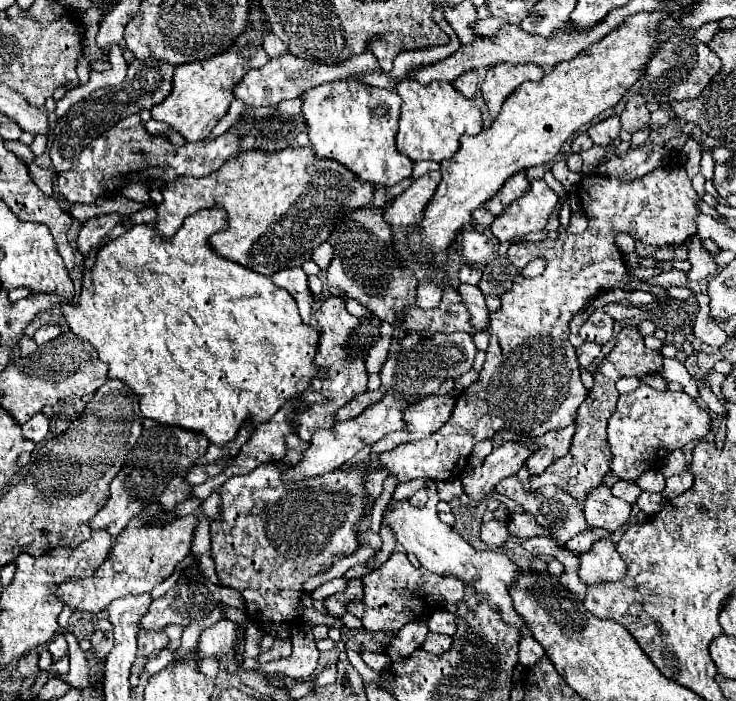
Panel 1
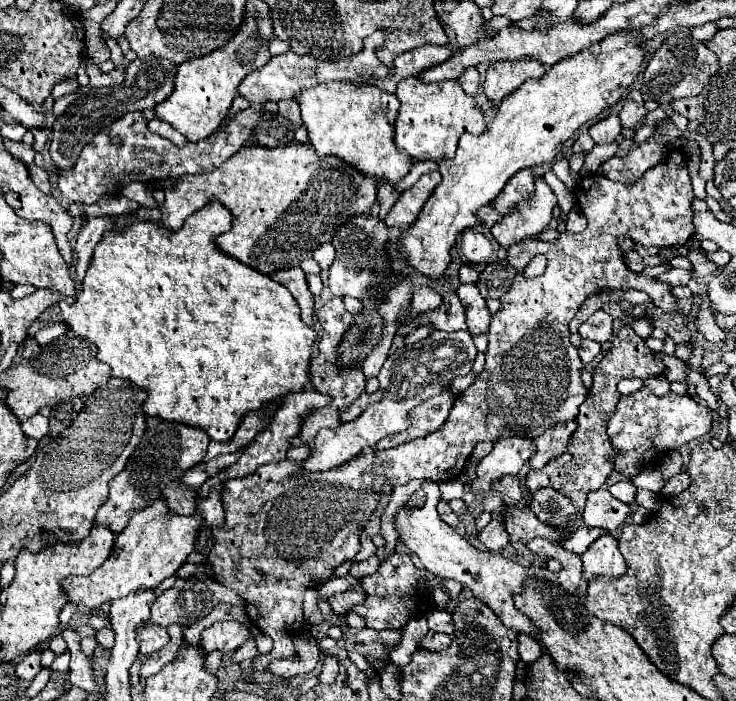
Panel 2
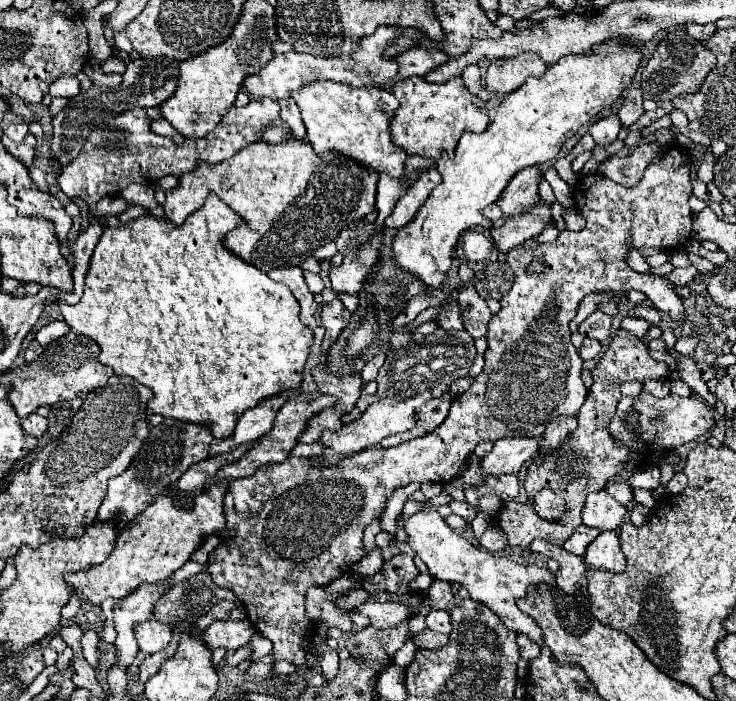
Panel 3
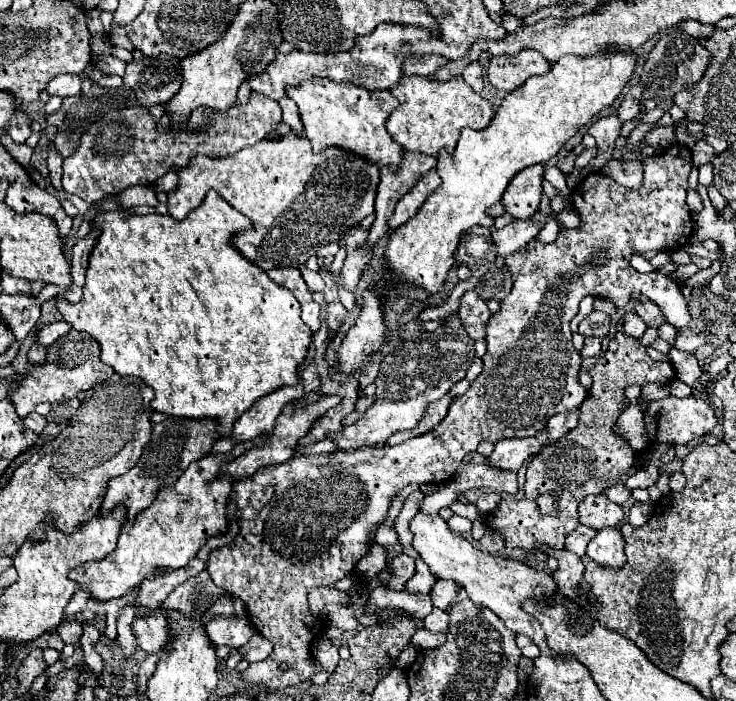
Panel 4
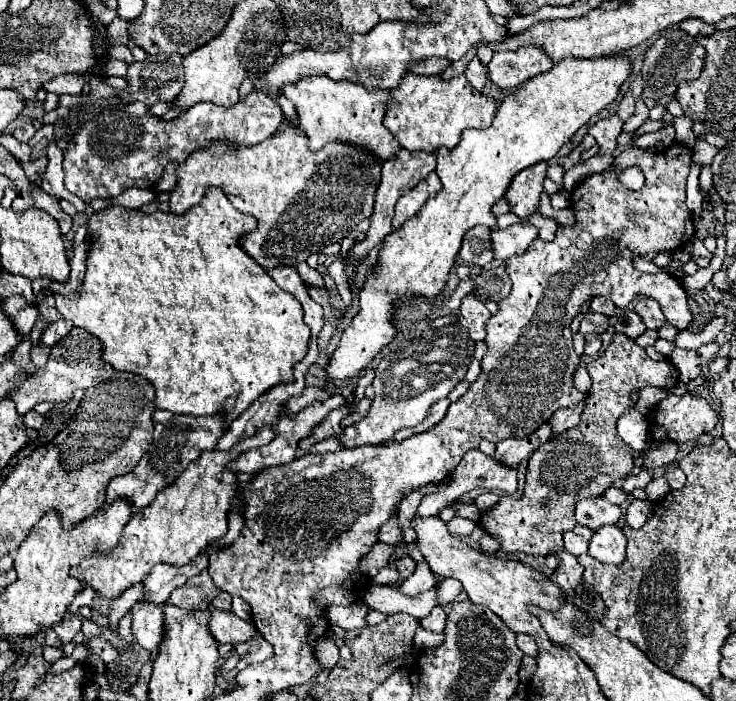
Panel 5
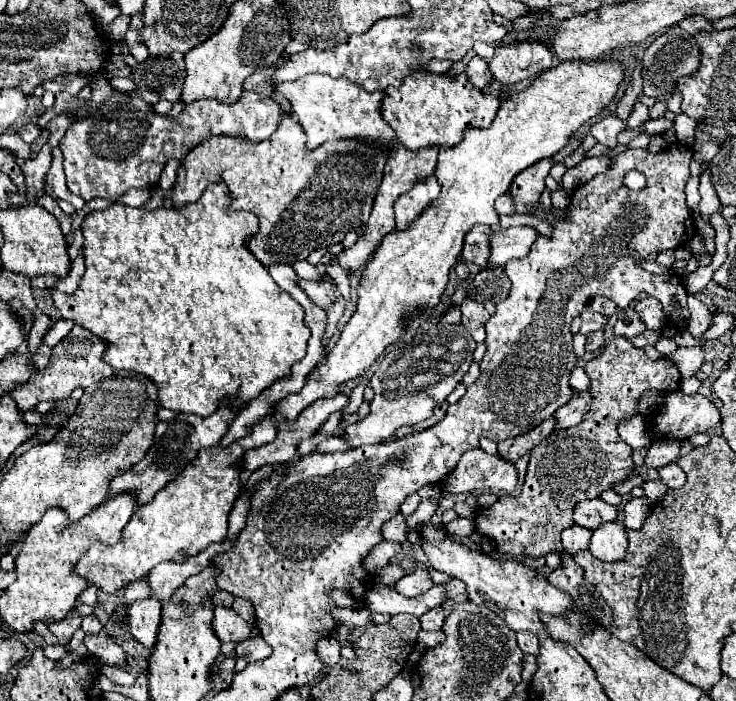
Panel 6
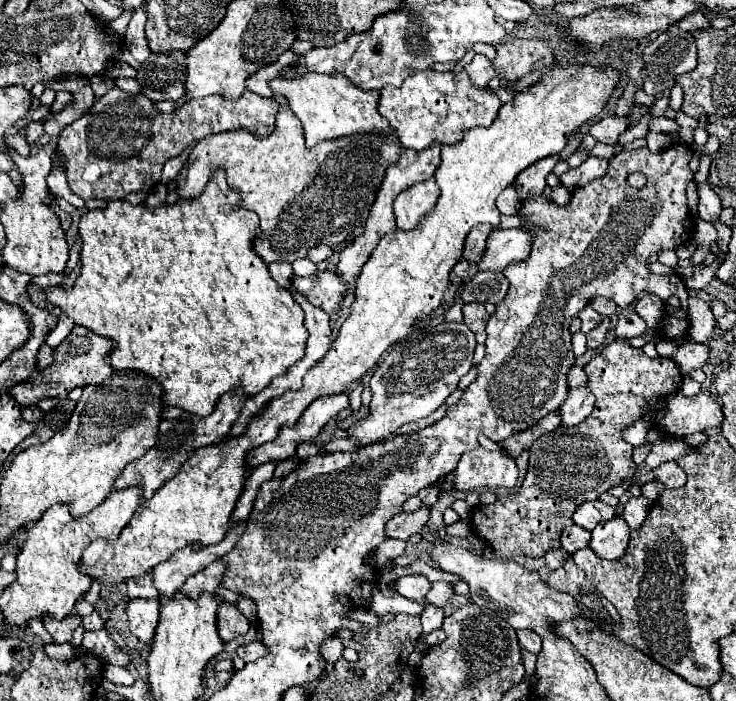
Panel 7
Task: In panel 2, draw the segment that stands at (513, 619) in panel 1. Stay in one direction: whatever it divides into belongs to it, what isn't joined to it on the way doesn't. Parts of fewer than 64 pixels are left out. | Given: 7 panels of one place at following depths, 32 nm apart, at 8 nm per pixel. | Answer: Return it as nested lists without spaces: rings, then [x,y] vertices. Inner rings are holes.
[[[425,480],[423,482],[423,490],[426,493],[426,504],[422,508],[408,508],[402,506],[396,514],[394,514],[394,528],[398,532],[398,540],[412,552],[416,554],[424,568],[440,578],[454,578],[458,582],[462,582],[466,588],[472,590],[472,594],[476,598],[480,598],[482,602],[486,602],[496,616],[508,626],[514,628],[518,632],[528,632],[530,636],[536,638],[534,632],[534,624],[520,614],[514,608],[514,594],[522,592],[522,580],[528,576],[540,576],[540,578],[548,578],[548,570],[544,568],[522,568],[520,564],[516,564],[514,560],[502,556],[500,552],[478,552],[466,538],[462,538],[454,528],[450,528],[448,524],[444,524],[436,512],[436,504],[440,498],[440,489],[437,482]]]

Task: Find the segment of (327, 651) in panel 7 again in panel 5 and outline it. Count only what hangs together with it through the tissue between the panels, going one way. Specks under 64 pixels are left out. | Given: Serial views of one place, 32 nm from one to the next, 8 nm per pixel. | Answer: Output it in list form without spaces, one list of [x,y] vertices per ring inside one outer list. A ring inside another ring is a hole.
[[[322,636],[316,640],[314,644],[314,656],[320,662],[322,668],[334,668],[336,662],[340,660],[338,656],[338,646],[334,644],[334,640],[330,636]]]

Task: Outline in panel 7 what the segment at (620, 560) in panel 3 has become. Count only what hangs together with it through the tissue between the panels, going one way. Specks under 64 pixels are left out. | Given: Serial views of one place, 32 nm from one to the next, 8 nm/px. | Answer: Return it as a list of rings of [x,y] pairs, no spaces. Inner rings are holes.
[[[614,518],[608,522],[602,522],[592,530],[590,550],[598,554],[598,558],[606,560],[618,560],[622,558],[630,538],[630,528],[622,518]]]

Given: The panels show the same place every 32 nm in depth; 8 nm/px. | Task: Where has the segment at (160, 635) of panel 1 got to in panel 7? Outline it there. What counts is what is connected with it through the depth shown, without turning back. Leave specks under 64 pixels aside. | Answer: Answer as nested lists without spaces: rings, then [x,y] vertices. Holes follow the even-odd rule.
[[[128,600],[126,602],[126,614],[130,622],[130,632],[144,644],[152,644],[154,640],[154,630],[158,626],[158,616],[160,616],[160,600]]]

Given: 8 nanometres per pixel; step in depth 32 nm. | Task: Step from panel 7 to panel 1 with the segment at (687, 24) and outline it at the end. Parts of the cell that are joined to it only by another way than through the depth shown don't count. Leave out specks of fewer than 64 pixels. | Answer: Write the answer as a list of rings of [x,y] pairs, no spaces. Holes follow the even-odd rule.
[[[708,22],[706,26],[702,26],[702,28],[698,28],[696,30],[696,34],[694,34],[694,38],[698,38],[700,42],[704,42],[704,44],[708,44],[712,38],[714,38],[714,34],[720,30],[720,26],[718,26],[718,22]]]

